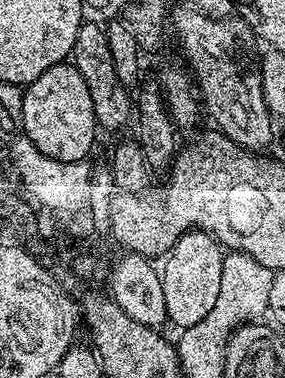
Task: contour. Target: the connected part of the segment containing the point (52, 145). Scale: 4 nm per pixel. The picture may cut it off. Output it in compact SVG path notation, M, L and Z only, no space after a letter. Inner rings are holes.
M67 61L59 62L54 68L46 68L38 80L24 90L22 104L22 130L36 145L38 152L63 162L82 162L89 156L98 133L94 105L90 91L78 68Z

